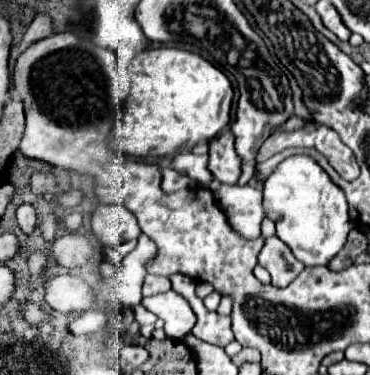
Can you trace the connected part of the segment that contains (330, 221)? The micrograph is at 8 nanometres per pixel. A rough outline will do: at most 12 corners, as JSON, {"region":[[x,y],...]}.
{"region":[[308,155],[264,181],[266,217],[308,267],[354,225],[342,189]]}

